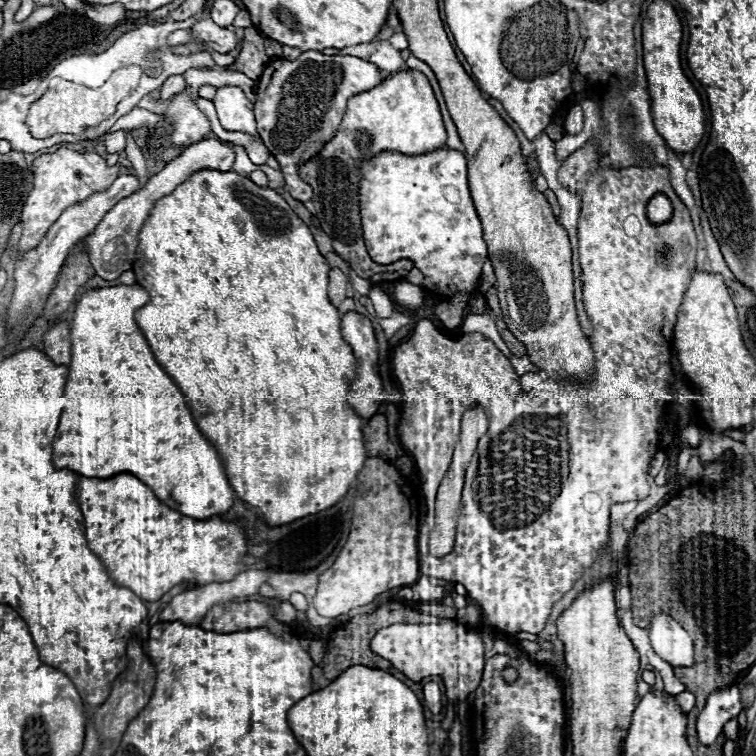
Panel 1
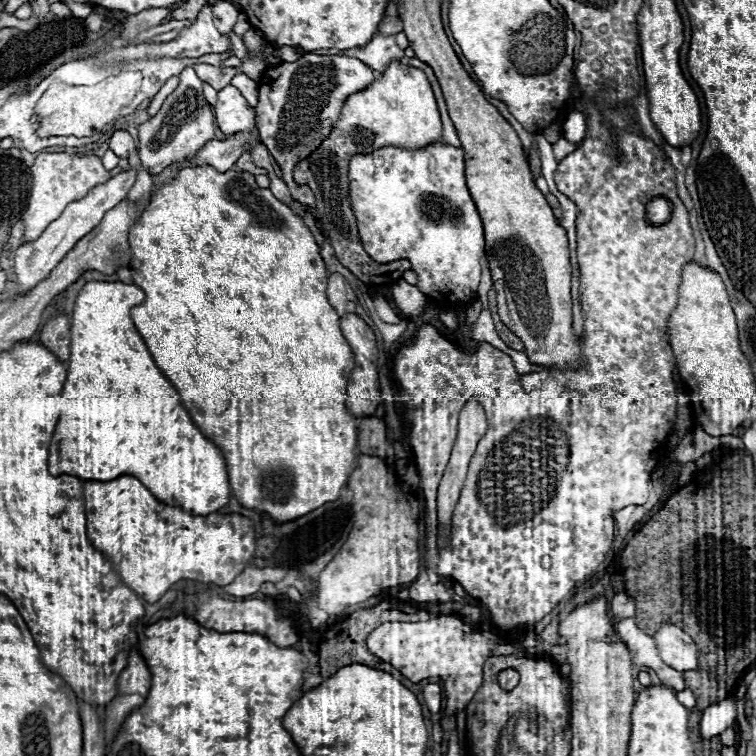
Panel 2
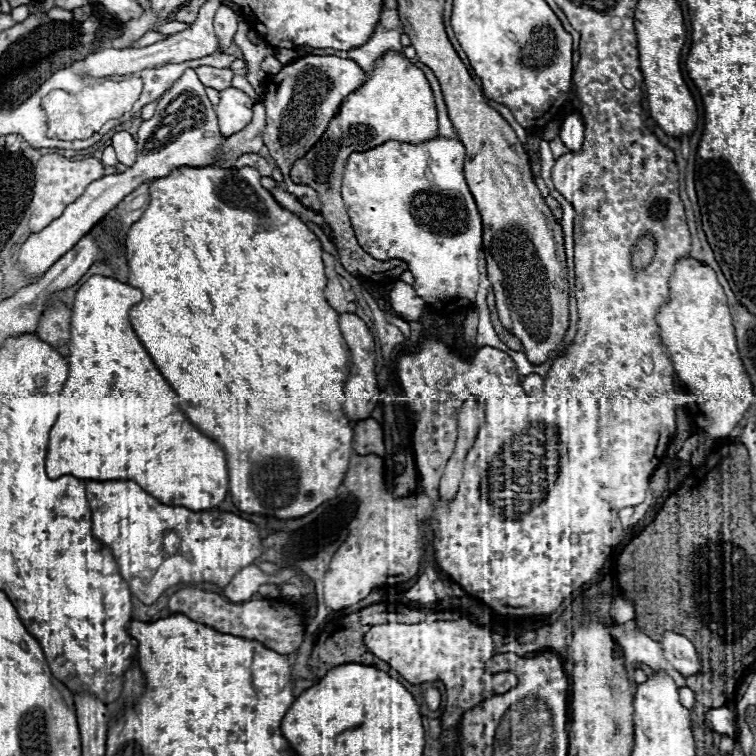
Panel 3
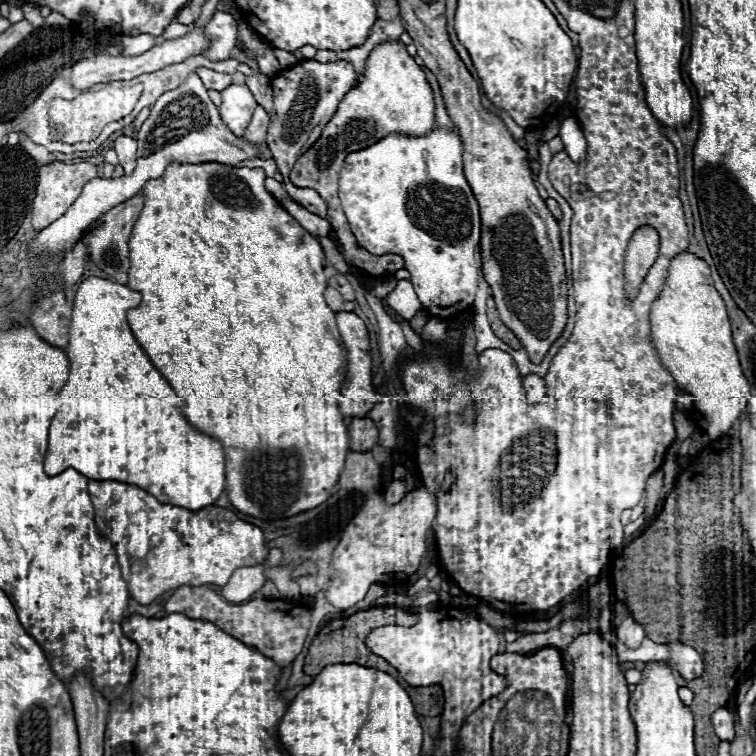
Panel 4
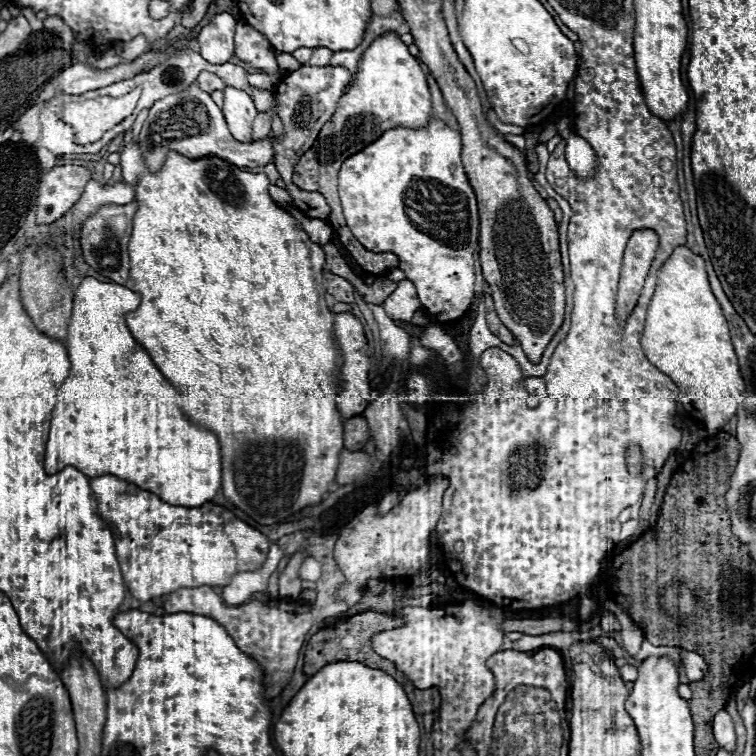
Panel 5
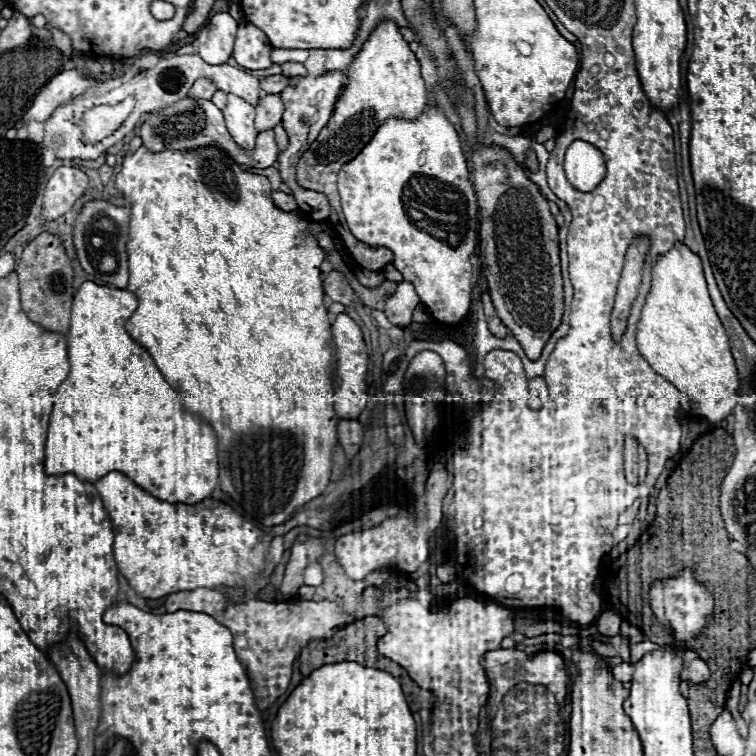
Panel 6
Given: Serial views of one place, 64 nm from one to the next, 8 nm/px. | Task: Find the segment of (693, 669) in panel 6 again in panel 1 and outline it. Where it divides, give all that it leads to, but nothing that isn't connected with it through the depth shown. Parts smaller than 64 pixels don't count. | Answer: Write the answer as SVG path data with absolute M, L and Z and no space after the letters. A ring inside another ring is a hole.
M654 616L650 628L650 642L656 654L674 668L694 666L694 644L690 634L670 616Z

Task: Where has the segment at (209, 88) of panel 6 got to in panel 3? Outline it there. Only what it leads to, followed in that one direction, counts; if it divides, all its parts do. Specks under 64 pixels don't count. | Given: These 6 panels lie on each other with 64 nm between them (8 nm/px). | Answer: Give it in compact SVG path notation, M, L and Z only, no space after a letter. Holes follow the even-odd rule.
M198 66L196 68L196 74L200 78L200 82L208 88L214 88L214 90L224 90L230 86L230 80L232 80L232 70L218 70L218 68L212 68L212 66Z

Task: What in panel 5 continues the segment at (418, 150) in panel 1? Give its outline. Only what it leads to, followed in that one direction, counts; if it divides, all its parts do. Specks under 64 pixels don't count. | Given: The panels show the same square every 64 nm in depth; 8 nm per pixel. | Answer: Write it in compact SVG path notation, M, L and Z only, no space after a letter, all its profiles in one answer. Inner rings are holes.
M382 34L362 54L358 62L358 70L350 86L346 88L344 96L340 98L334 116L324 124L314 146L300 158L300 162L294 168L294 184L308 192L324 194L324 198L328 200L332 208L328 216L330 226L336 230L340 242L350 252L350 256L356 260L356 264L370 274L382 274L384 270L396 268L398 258L392 252L374 254L366 250L364 246L360 246L360 242L352 236L342 216L338 188L336 188L340 164L352 154L358 154L370 142L374 142L384 130L398 126L398 124L420 128L428 122L430 114L432 114L432 100L430 100L430 90L428 90L424 72L420 68L420 62L416 60L416 56L408 52L408 46L400 40L398 34Z

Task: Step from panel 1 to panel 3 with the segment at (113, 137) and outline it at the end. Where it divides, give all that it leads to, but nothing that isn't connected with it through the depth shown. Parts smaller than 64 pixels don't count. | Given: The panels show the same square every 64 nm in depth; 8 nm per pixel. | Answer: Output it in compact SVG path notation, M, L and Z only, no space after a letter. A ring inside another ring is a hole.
M116 132L112 138L112 146L116 150L118 162L128 168L136 162L136 140L128 132Z

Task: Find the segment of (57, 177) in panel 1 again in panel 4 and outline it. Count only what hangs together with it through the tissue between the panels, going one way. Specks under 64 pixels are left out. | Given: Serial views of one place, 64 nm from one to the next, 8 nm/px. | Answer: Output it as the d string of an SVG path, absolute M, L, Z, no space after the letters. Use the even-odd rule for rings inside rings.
M50 162L46 166L40 166L38 172L38 186L36 186L36 198L34 198L34 206L32 206L32 224L36 230L42 230L44 226L52 224L56 218L60 218L60 214L64 214L64 210L68 210L68 206L72 206L72 202L80 196L82 186L96 178L96 166L94 164L86 164L86 162L78 162L78 164L64 164L64 162Z

